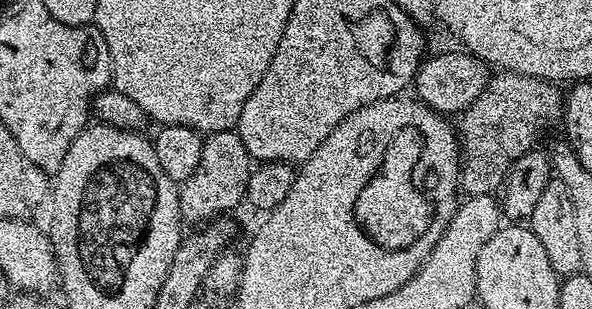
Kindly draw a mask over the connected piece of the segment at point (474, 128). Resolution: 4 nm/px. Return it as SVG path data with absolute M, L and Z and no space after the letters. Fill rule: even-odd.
M501 70L488 80L486 89L459 116L460 145L459 186L465 196L492 195L503 184L504 176L514 161L533 150L540 134L561 118L565 96L555 82L521 75L519 71Z

